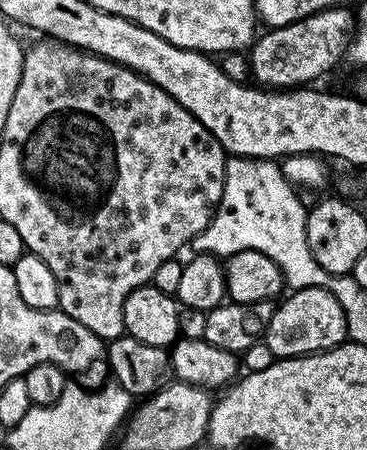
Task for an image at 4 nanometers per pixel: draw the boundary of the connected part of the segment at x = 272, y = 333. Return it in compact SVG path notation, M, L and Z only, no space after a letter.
M297 289L288 292L276 304L275 314L267 328L265 346L272 353L272 358L282 359L323 353L327 349L335 349L347 340L345 311L341 303L337 303L337 299L333 299L333 295L329 295L329 291L324 289Z

